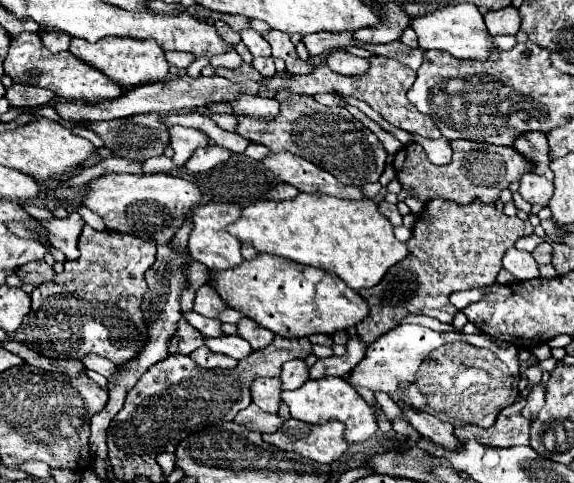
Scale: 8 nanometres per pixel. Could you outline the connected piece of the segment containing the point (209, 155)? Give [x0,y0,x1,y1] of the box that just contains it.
[186,145,230,173]

